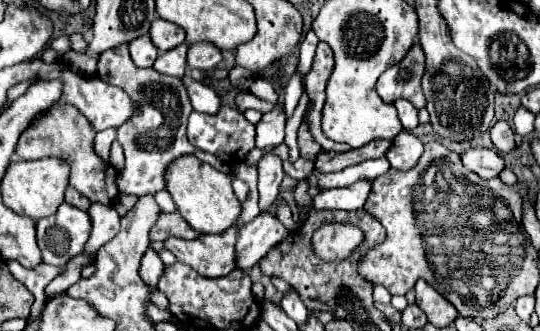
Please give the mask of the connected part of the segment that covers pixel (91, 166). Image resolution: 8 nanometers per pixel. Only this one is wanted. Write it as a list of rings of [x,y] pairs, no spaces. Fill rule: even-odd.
[[[58,104],[58,106],[52,106],[50,112],[42,116],[42,120],[34,122],[28,130],[20,134],[16,152],[18,152],[18,158],[22,160],[40,160],[46,156],[62,158],[64,162],[70,164],[70,186],[72,188],[84,194],[90,202],[114,204],[118,198],[118,186],[116,186],[118,172],[94,154],[92,140],[94,140],[94,130],[88,124],[88,120],[84,120],[84,116],[80,116],[76,108],[68,104]]]

